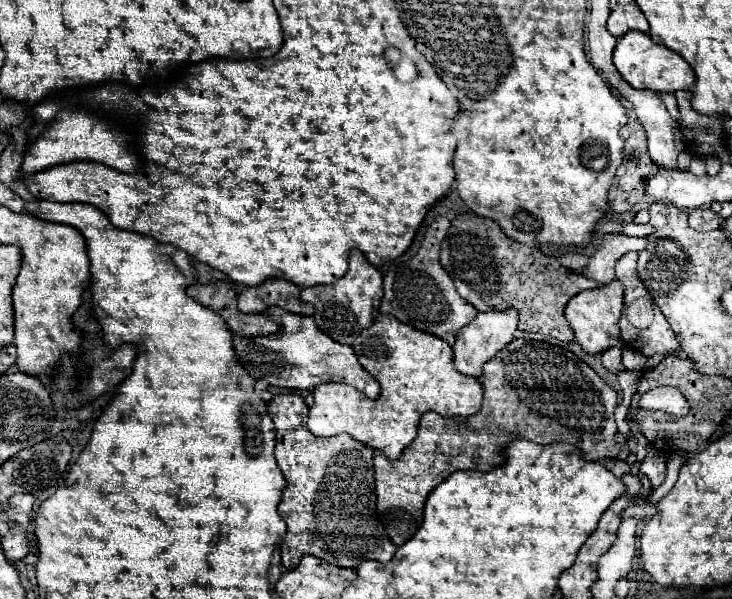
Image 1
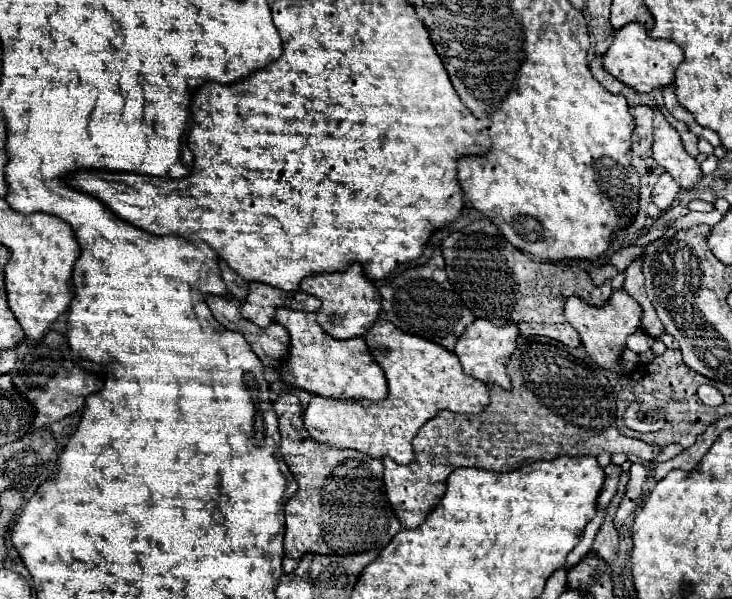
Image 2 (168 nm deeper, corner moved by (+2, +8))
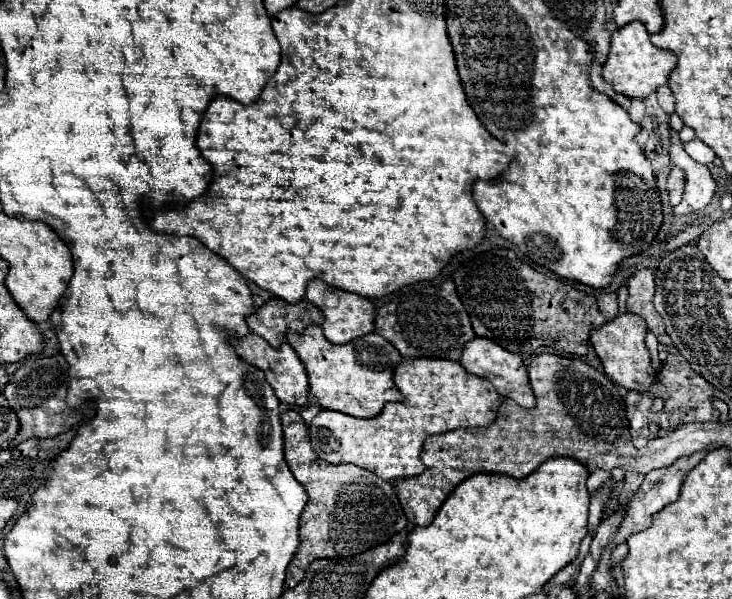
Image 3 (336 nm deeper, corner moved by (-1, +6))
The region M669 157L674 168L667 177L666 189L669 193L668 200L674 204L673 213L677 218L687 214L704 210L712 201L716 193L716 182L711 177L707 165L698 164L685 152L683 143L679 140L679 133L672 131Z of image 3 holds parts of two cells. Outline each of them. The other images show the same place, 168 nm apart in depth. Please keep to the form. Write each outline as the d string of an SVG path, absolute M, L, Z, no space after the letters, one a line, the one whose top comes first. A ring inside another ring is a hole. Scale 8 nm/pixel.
M672 131L669 157L671 163L685 171L686 185L680 203L674 204L673 213L677 218L704 210L716 193L716 182L707 165L698 164L685 152L679 133Z
M674 165L671 173L667 177L666 189L669 193L668 200L672 204L680 203L685 191L686 175L681 167Z

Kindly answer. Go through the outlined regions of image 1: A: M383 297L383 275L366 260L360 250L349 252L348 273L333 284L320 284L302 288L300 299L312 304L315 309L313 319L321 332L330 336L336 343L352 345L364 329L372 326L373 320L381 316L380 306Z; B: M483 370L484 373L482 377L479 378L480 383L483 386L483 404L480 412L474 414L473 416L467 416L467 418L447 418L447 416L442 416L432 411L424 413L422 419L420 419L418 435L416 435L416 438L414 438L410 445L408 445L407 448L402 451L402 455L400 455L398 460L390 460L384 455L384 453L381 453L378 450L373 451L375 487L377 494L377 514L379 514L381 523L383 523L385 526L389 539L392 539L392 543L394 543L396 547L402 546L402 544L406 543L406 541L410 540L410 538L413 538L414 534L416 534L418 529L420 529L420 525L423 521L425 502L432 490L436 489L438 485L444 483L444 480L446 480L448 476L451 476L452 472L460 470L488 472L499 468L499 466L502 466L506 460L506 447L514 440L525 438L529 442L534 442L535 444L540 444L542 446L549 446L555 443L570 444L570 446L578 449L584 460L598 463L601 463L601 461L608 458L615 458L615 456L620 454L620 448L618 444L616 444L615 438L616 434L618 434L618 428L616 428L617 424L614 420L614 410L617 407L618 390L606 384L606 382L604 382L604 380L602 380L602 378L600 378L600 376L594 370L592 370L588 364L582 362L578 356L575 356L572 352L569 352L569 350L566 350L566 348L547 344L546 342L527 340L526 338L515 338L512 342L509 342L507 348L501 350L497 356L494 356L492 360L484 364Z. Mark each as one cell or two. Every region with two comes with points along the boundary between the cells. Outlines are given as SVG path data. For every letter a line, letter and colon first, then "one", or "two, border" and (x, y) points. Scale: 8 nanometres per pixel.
A: one
B: one

